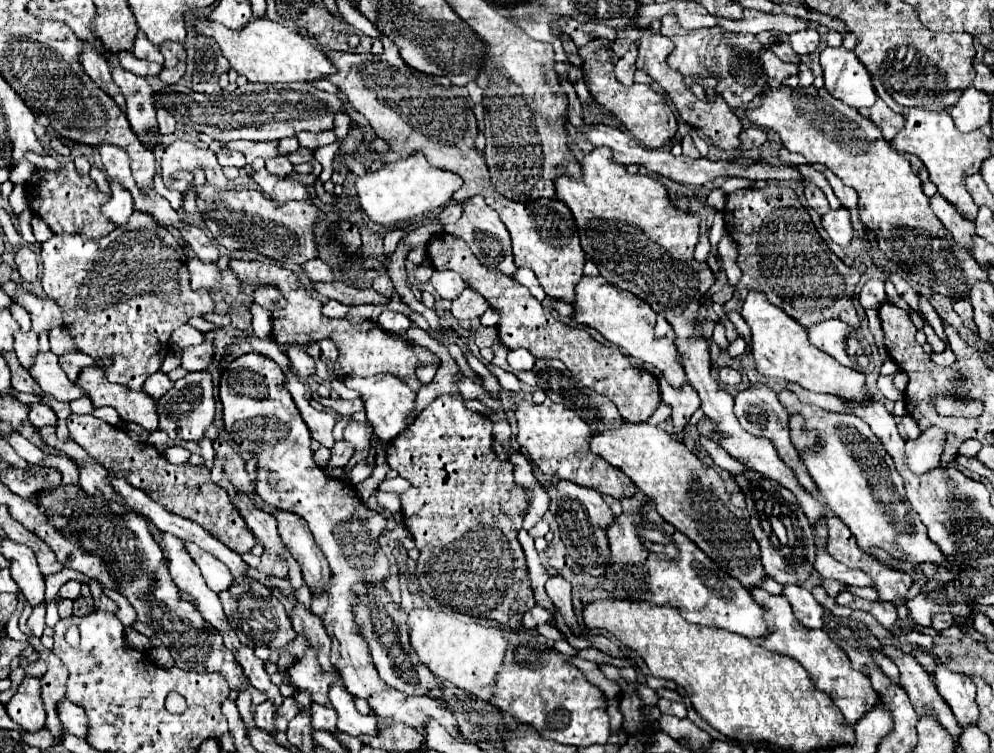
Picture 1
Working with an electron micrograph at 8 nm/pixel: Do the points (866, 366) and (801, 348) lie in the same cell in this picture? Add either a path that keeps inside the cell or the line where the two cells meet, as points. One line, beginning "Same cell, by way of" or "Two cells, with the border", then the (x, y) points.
Two cells, with the border (805, 327), (809, 342), (813, 346), (830, 354), (843, 366), (866, 373)

